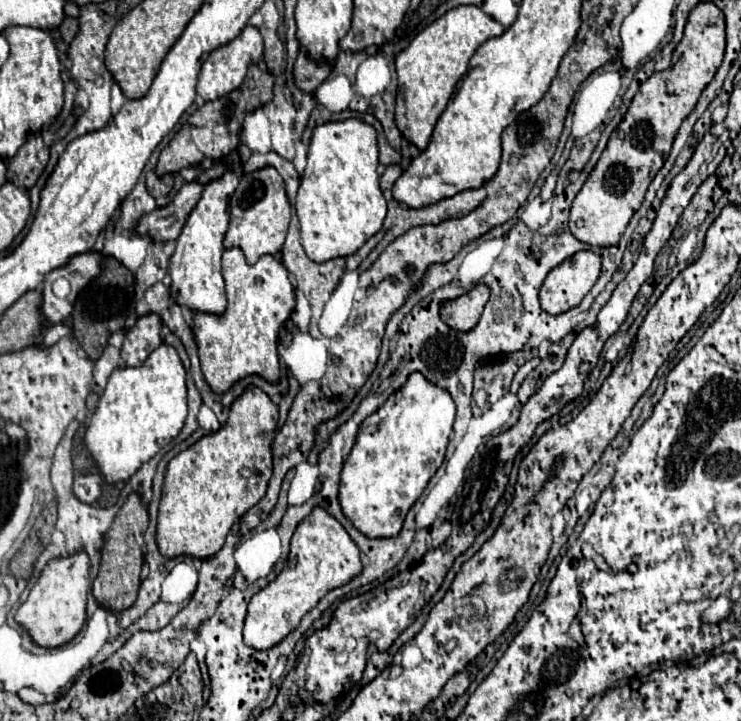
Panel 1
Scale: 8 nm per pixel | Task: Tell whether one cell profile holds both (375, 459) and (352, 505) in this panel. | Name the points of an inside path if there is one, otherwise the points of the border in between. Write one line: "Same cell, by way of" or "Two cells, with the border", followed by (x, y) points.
Same cell, by way of (355, 481)

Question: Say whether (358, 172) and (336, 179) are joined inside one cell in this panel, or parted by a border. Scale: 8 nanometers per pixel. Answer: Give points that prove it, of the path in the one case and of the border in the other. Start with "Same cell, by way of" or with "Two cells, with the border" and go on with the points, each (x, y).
Same cell, by way of (347, 173)

